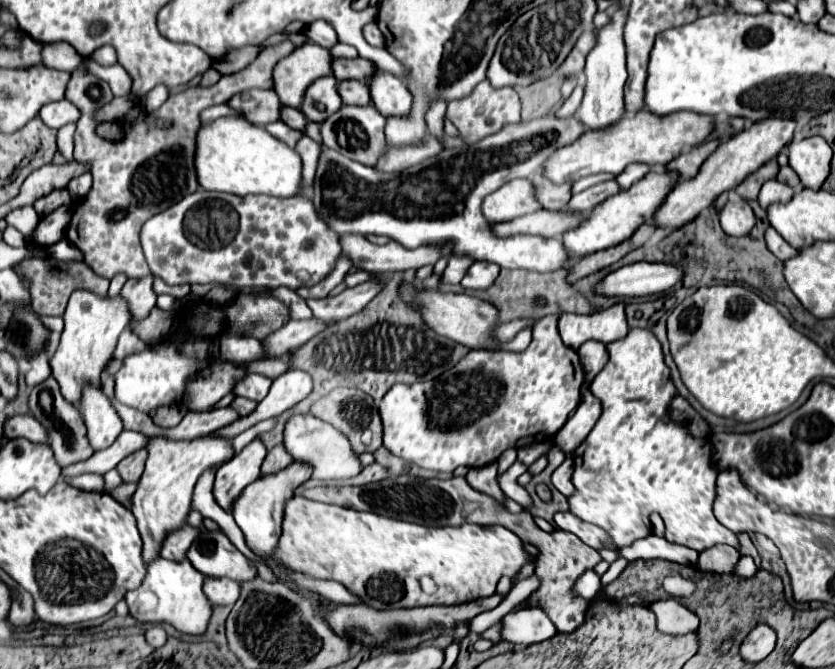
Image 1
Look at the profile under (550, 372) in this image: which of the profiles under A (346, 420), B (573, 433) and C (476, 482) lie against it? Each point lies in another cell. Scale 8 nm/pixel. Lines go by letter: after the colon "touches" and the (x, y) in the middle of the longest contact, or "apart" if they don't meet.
A: touches (381, 423)
B: touches (570, 415)
C: touches (484, 465)

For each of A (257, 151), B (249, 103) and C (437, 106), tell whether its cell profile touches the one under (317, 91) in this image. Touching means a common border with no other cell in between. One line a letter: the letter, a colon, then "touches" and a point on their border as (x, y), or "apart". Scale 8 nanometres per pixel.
A: apart
B: apart
C: apart

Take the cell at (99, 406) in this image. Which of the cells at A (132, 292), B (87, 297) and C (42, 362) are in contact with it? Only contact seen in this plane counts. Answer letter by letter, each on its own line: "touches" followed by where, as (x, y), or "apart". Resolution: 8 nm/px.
A: apart
B: touches (84, 385)
C: apart

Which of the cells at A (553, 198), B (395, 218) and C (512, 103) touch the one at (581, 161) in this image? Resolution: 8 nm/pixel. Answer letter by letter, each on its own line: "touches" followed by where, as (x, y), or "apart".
A: touches (553, 182)
B: touches (561, 146)
C: apart

